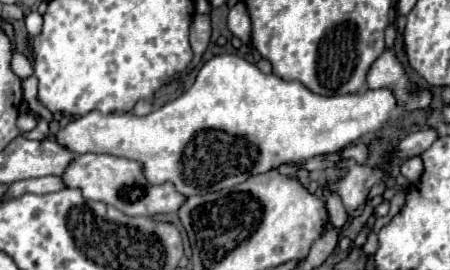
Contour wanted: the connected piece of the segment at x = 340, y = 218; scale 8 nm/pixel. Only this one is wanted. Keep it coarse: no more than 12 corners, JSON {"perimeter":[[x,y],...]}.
{"perimeter":[[328,197],[332,225],[342,229],[348,217],[338,197]]}

